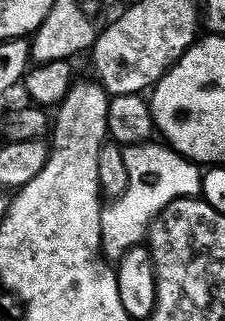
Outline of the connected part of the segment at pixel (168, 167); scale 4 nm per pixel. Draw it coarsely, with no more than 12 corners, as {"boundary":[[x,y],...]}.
{"boundary":[[129,144],[124,190],[100,210],[109,258],[147,234],[201,170],[167,144]]}

